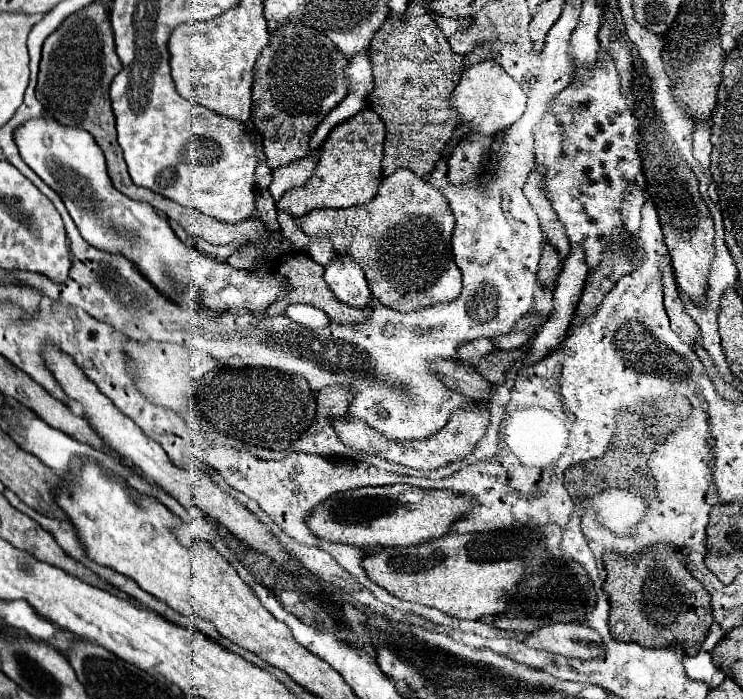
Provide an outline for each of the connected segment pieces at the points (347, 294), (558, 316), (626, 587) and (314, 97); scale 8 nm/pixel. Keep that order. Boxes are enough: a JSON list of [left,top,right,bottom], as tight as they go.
[[324,255,372,309],[540,247,588,359],[604,543,712,653],[252,25,346,171]]

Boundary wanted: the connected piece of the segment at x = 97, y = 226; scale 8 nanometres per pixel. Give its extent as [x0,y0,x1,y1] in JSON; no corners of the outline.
[16,119,284,311]

